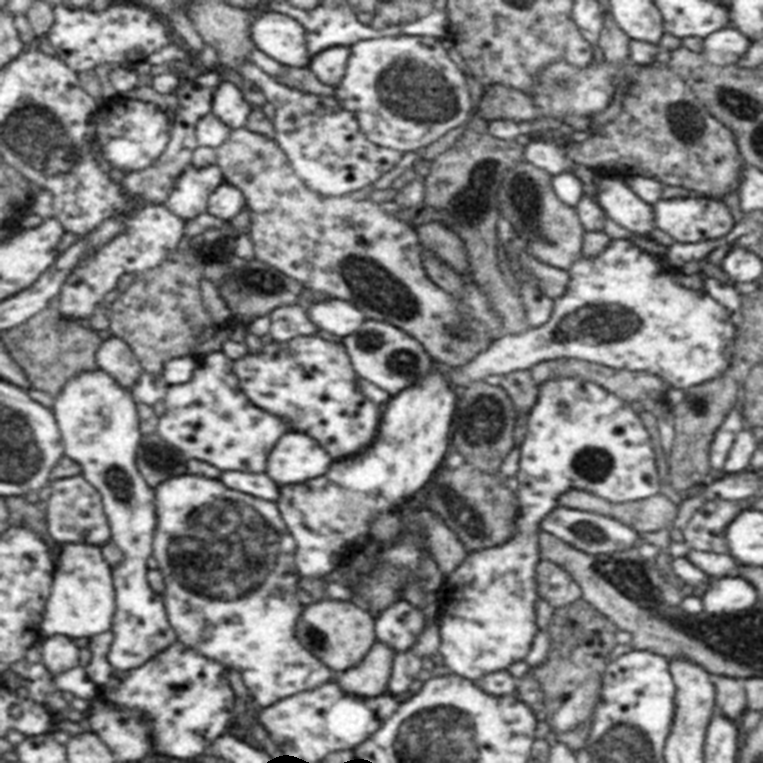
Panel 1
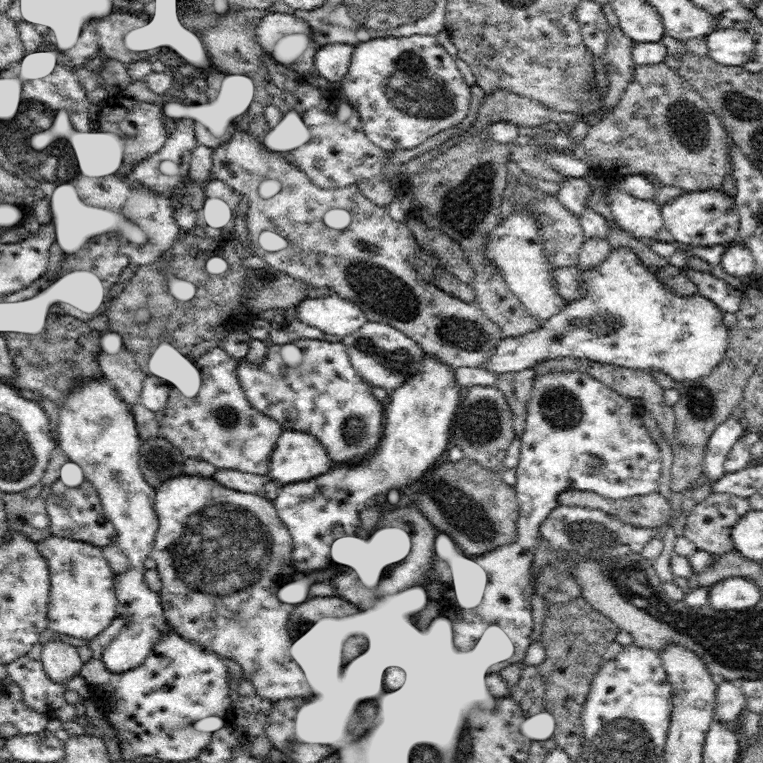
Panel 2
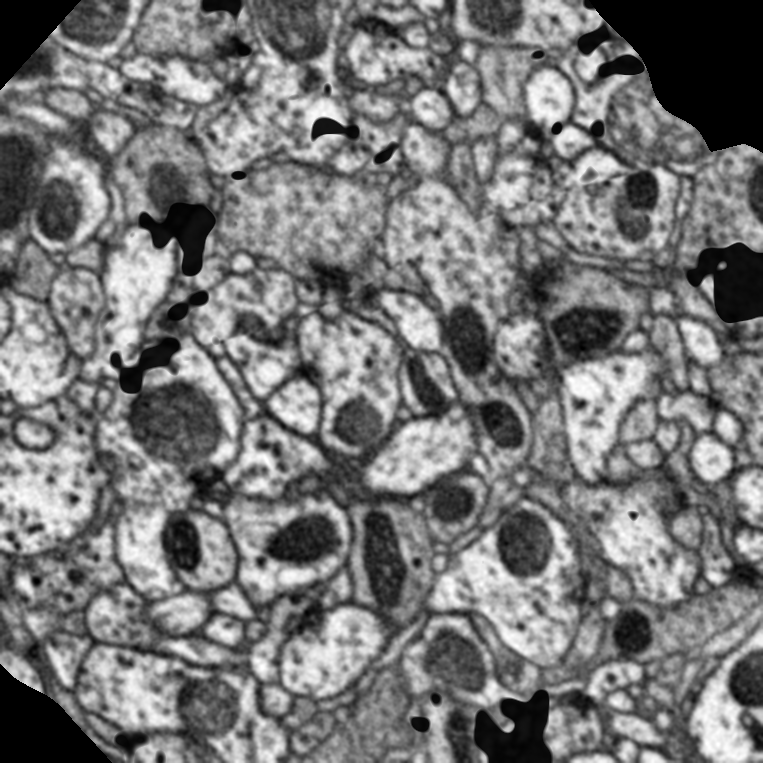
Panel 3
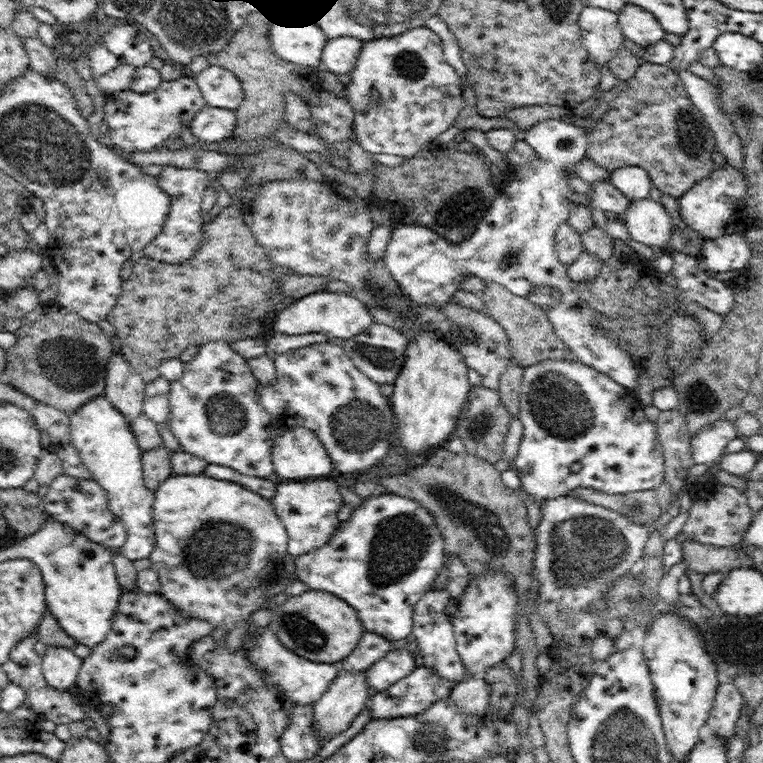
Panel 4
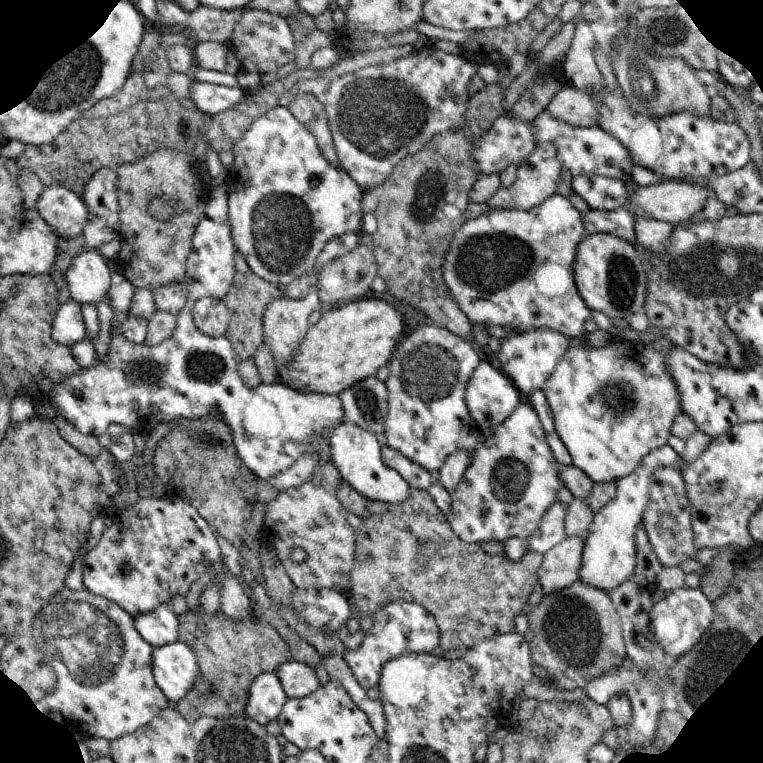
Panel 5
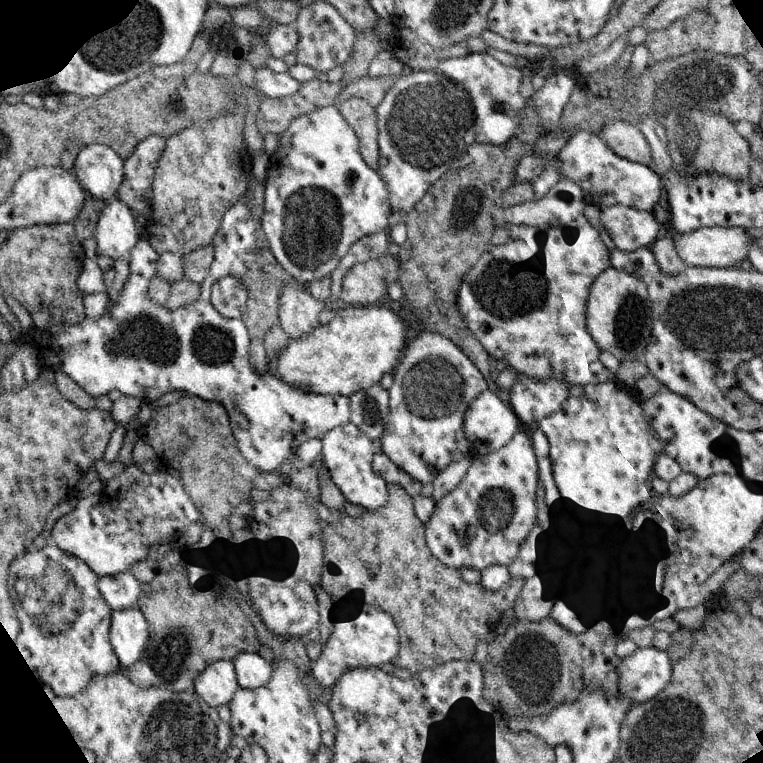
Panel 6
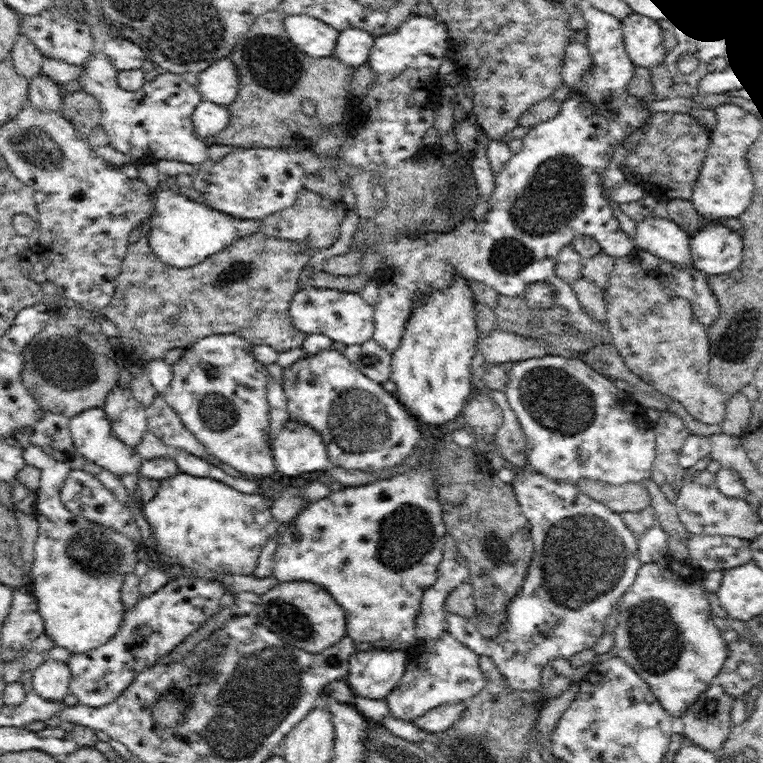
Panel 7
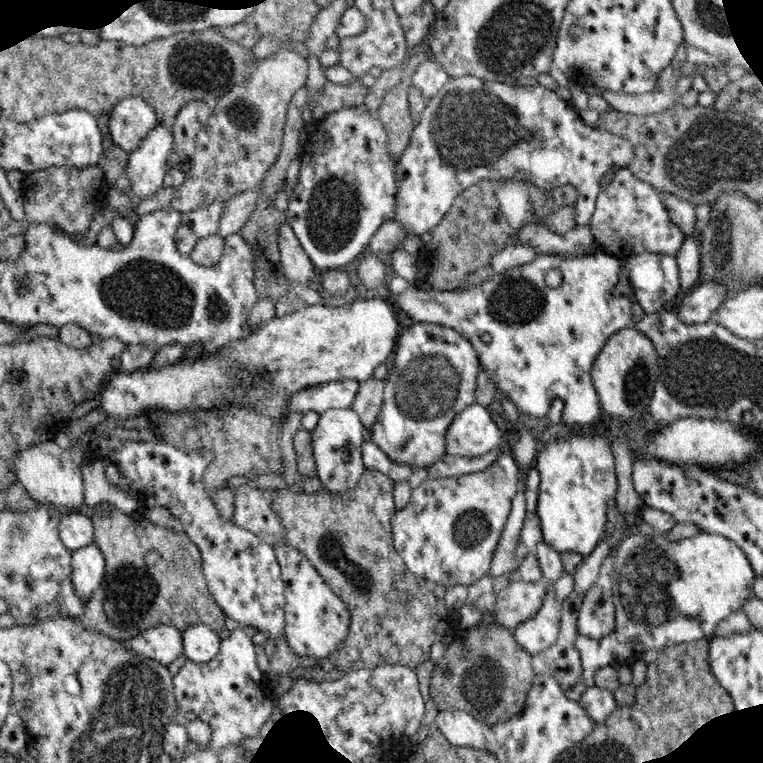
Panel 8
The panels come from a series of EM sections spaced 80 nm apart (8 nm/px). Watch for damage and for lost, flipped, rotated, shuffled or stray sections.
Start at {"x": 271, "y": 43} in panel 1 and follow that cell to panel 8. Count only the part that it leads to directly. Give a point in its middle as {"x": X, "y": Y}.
{"x": 87, "y": 563}

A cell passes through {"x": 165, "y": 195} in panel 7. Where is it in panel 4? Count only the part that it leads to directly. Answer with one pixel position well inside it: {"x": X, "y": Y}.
{"x": 183, "y": 232}

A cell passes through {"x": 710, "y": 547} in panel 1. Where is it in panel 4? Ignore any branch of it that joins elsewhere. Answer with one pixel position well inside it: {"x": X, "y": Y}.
{"x": 719, "y": 517}

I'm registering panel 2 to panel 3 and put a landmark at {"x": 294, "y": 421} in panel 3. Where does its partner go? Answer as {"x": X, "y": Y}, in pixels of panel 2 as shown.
{"x": 307, "y": 469}

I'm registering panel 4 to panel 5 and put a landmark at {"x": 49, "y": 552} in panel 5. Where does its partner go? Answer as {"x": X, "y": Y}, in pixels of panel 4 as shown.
{"x": 471, "y": 19}

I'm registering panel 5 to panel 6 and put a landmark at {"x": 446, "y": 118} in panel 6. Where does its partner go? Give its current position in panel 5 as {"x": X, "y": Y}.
{"x": 395, "y": 104}

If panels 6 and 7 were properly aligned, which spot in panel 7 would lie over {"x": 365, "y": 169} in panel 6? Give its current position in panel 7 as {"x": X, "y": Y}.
{"x": 580, "y": 478}

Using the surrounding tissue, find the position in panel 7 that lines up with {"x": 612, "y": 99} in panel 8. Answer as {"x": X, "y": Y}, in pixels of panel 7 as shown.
{"x": 557, "y": 701}

